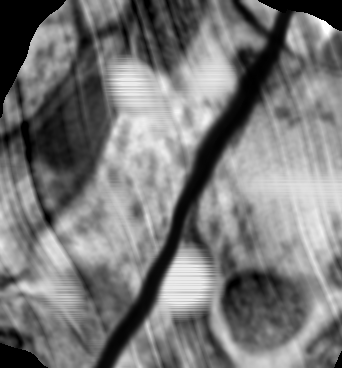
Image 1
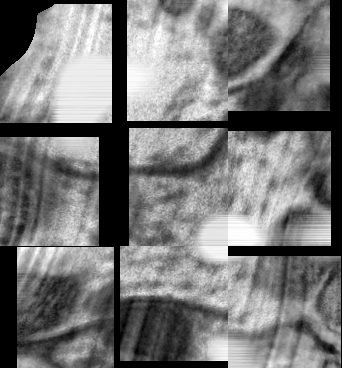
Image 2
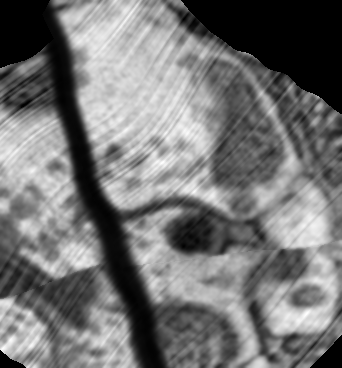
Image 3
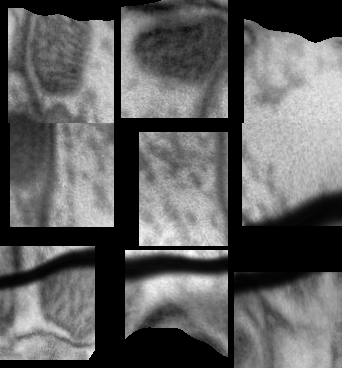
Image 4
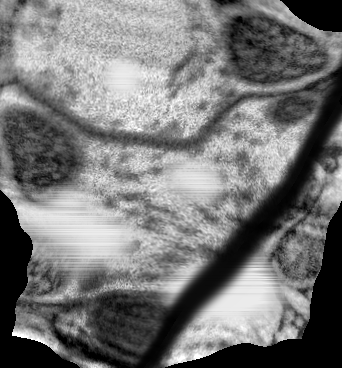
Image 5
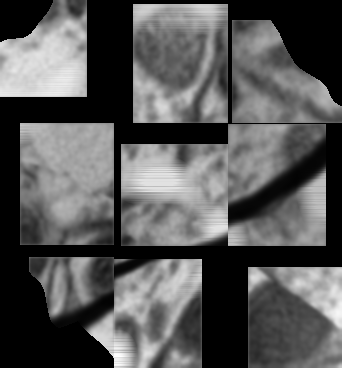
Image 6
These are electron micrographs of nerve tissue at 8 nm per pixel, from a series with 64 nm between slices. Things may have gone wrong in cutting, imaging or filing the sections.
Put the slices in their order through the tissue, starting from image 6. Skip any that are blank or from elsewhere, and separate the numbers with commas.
6, 5, 2, 1, 4, 3

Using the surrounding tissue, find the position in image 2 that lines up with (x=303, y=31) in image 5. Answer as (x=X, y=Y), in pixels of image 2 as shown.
(x=244, y=7)

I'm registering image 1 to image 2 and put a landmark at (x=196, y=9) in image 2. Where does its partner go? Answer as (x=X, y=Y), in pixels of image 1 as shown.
(x=328, y=286)

